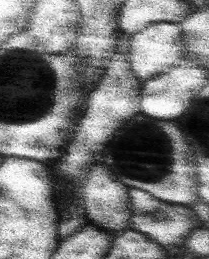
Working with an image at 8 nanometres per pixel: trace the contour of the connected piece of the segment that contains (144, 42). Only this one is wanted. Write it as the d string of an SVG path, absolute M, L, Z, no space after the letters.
M156 22L130 36L130 66L138 78L148 80L168 72L182 59L182 32L176 22Z

